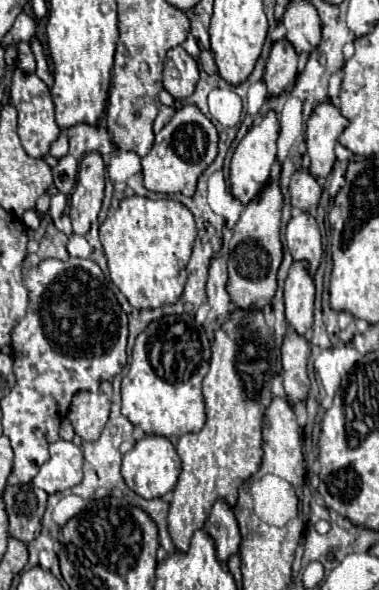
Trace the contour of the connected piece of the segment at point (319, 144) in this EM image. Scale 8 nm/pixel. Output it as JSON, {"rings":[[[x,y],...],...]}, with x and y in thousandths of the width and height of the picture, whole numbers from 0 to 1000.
{"rings":[[[871,173],[828,183],[813,217],[807,217],[807,247],[818,264],[818,295],[834,305],[855,305],[881,281],[881,247],[918,203],[881,183]]]}

